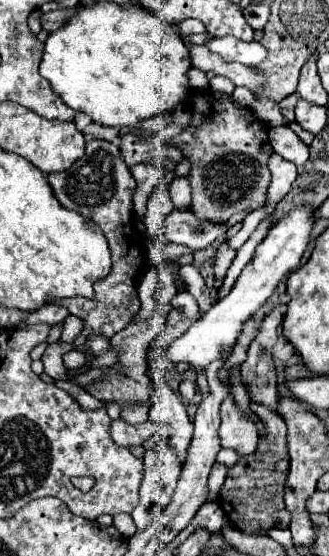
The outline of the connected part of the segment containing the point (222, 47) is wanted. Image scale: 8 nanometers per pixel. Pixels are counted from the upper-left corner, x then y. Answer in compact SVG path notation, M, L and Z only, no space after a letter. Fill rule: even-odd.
M220 37L220 39L212 39L210 43L206 43L210 47L210 51L218 53L220 57L224 57L226 61L238 61L244 65L258 65L266 59L268 51L266 47L262 47L256 41L240 41L234 37Z

